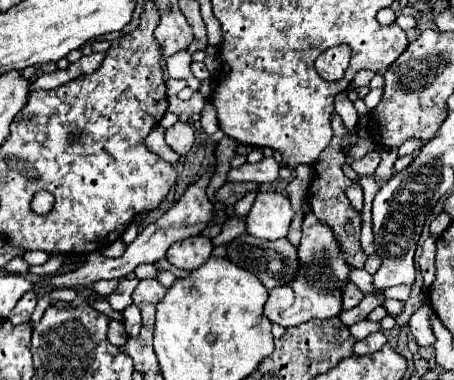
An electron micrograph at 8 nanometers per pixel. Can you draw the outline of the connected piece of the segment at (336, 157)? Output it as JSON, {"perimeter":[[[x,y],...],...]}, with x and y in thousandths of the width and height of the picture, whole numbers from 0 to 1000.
{"perimeter":[[[733,303],[729,308],[729,334],[738,345],[733,366],[729,366],[729,382],[703,408],[698,429],[689,434],[694,445],[694,471],[685,476],[685,492],[681,492],[681,539],[685,539],[685,555],[711,582],[720,587],[733,608],[738,608],[738,624],[747,629],[756,661],[769,671],[769,692],[782,703],[782,708],[800,708],[800,692],[808,687],[808,666],[800,666],[800,650],[795,650],[795,634],[791,634],[791,618],[795,618],[795,576],[791,576],[791,561],[786,550],[773,539],[773,529],[764,524],[760,503],[786,482],[782,471],[769,471],[756,450],[756,434],[764,429],[764,408],[769,397],[756,397],[751,382],[764,371],[769,387],[782,382],[791,371],[791,345],[786,339],[764,339],[751,318],[747,303]]]}

